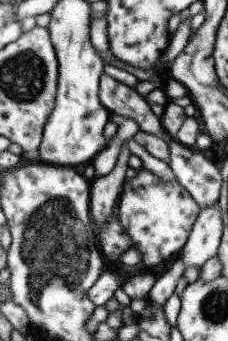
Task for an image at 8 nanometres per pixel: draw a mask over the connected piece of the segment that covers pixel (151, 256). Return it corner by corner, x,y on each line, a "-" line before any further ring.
143,168
135,172
133,179
124,180
115,207
120,227
129,236
132,248
142,254
140,267
151,269
174,253
180,252
195,222
199,207
176,181
173,184
162,183
153,173

